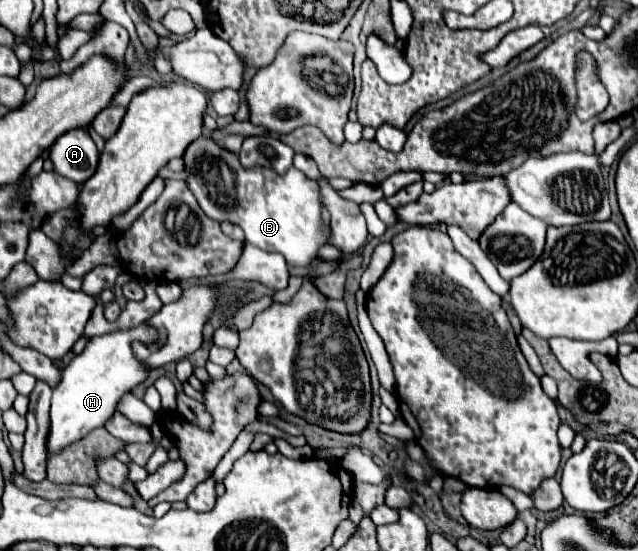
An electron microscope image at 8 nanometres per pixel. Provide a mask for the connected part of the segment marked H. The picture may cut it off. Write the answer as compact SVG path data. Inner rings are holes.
M141 323L129 331L117 331L109 335L97 335L61 373L59 385L53 389L51 399L51 423L47 435L47 459L61 453L71 443L85 437L113 415L119 399L147 379L149 369L139 363L131 353L131 341L151 343L155 341L155 331Z

